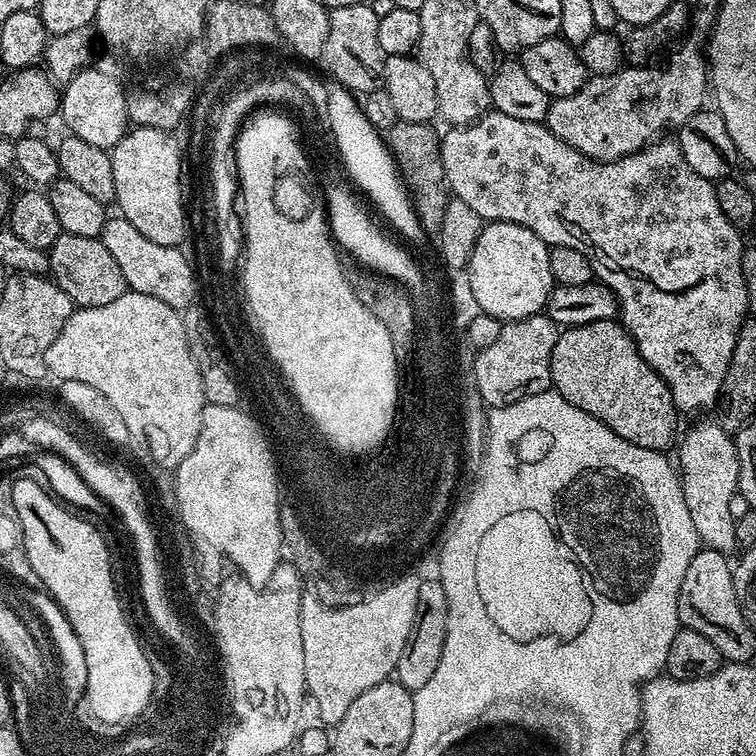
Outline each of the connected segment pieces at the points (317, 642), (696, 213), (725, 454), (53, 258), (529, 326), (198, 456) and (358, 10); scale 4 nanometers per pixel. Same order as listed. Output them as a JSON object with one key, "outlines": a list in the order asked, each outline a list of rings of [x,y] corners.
{"outlines":[[[[400,576],[385,583],[388,593],[381,593],[370,607],[326,613],[311,600],[300,602],[302,622],[302,658],[306,662],[305,689],[316,699],[316,708],[328,726],[335,726],[350,710],[350,702],[370,686],[378,686],[393,675],[393,661],[402,654],[400,648],[411,625],[412,607],[418,607],[421,577]]],[[[489,110],[473,124],[452,126],[448,133],[440,136],[442,150],[442,166],[444,176],[448,180],[448,191],[453,197],[462,199],[479,214],[484,222],[501,220],[514,222],[518,226],[526,226],[538,238],[542,238],[549,246],[570,246],[574,250],[586,254],[592,267],[592,275],[601,284],[605,284],[616,295],[618,316],[626,331],[632,335],[632,341],[638,346],[642,358],[666,382],[670,394],[676,403],[677,413],[700,412],[703,408],[711,409],[720,399],[722,382],[726,378],[726,370],[730,366],[730,358],[734,354],[736,339],[740,327],[749,315],[748,295],[746,294],[746,278],[742,278],[740,259],[746,247],[745,241],[740,241],[741,229],[736,228],[722,214],[722,206],[718,206],[718,198],[713,181],[702,178],[702,174],[694,174],[682,154],[679,143],[675,139],[661,138],[648,144],[629,156],[620,160],[592,160],[583,156],[578,150],[566,146],[548,129],[547,123],[522,122],[522,118],[509,118],[506,114]]],[[[708,420],[694,425],[685,436],[683,433],[678,444],[678,475],[686,506],[690,509],[690,518],[694,518],[694,530],[698,530],[700,535],[701,545],[728,554],[731,553],[731,548],[737,547],[736,516],[732,512],[732,499],[737,499],[738,496],[740,467],[735,439],[729,432],[722,430],[720,424]]],[[[61,232],[58,242],[54,242],[47,254],[51,280],[66,290],[66,298],[70,298],[76,308],[106,306],[129,291],[121,267],[114,262],[113,255],[106,250],[100,238],[81,238],[79,234]]],[[[547,314],[527,316],[521,320],[509,320],[504,325],[498,339],[475,353],[475,360],[470,365],[472,376],[476,379],[476,392],[489,409],[510,406],[522,398],[530,398],[534,394],[542,394],[552,388],[550,374],[550,358],[554,354],[554,342],[560,336],[561,329]]],[[[205,403],[198,442],[174,469],[174,508],[180,519],[192,524],[200,536],[208,536],[212,544],[220,544],[260,584],[276,564],[280,481],[261,421],[255,415],[247,416],[242,409]]],[[[357,2],[354,6],[338,6],[328,14],[330,30],[326,34],[326,46],[322,57],[322,64],[328,67],[328,72],[335,83],[347,88],[353,94],[367,94],[379,89],[384,75],[385,54],[382,46],[378,46],[378,14],[374,14],[371,3]]]]}

